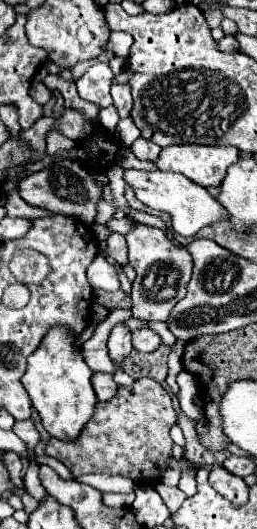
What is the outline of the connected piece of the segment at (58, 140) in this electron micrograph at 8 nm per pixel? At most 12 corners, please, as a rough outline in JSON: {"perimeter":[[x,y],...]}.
{"perimeter":[[53,129],[47,133],[46,152],[53,156],[75,142]]}

